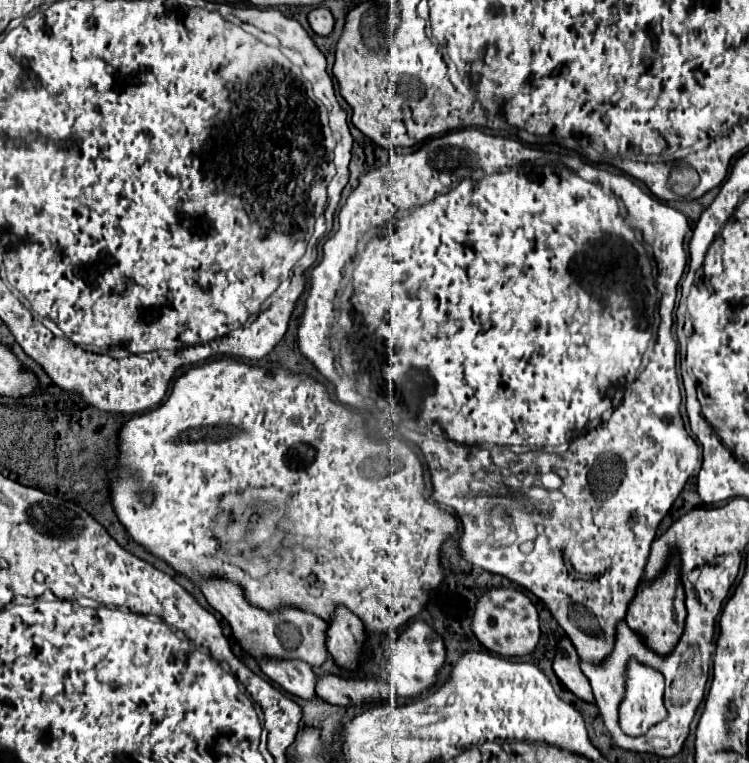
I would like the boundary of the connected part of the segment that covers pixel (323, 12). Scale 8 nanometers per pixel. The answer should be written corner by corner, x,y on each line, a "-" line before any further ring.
316,8
308,14
308,22
310,22
310,28
320,34
320,36
328,36
332,32
332,26
334,26
334,18
332,18
332,12
328,8

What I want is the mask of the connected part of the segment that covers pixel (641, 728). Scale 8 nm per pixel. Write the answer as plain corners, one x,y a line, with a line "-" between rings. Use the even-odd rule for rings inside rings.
636,658
628,660
628,666
626,666
626,692
624,692
624,698
622,698
622,704
618,708
618,714
620,714
620,728
624,734
628,736
642,736
648,732
648,728
652,728
654,724
662,722
666,718
666,706
664,706
664,676
638,662

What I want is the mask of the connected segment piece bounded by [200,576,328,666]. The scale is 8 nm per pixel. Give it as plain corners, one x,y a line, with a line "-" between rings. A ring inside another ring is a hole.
202,576
200,590
206,596
208,604
228,620
242,648
252,652
254,656
300,658
300,660
306,660
310,666
320,666
326,660
328,656
328,650
324,644
326,622
318,616
312,616
312,612
306,612
294,606
284,606
276,612
266,612
258,606
252,606
246,600
244,588
240,584
218,576

